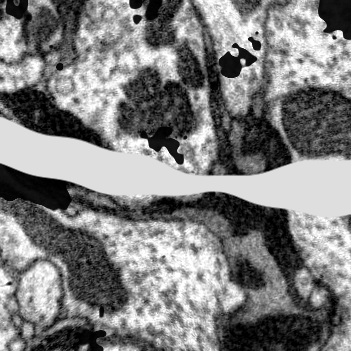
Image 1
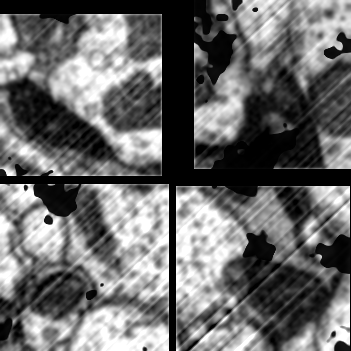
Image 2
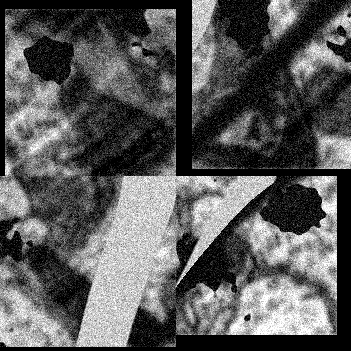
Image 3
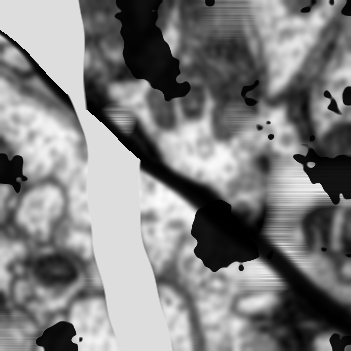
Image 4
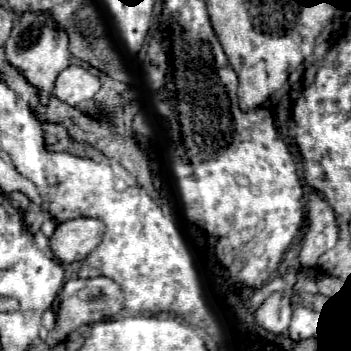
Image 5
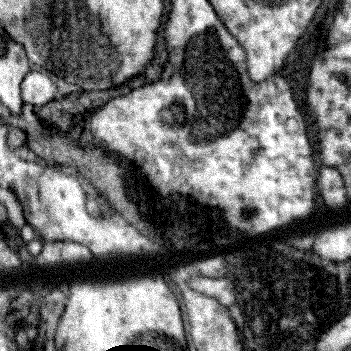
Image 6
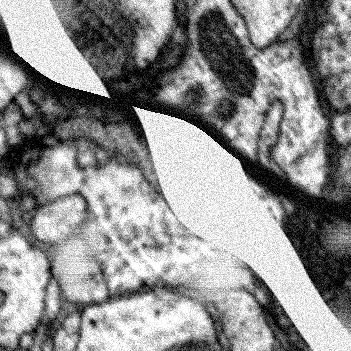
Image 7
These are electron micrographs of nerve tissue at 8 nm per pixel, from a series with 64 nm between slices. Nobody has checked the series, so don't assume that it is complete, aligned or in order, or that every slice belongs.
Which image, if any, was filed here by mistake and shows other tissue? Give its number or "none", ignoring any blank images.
none

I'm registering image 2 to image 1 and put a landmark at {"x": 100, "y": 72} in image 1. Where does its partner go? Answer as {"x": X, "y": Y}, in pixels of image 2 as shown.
{"x": 92, "y": 69}

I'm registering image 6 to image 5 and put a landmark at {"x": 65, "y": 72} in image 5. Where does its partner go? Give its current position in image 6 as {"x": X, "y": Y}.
{"x": 29, "y": 75}

